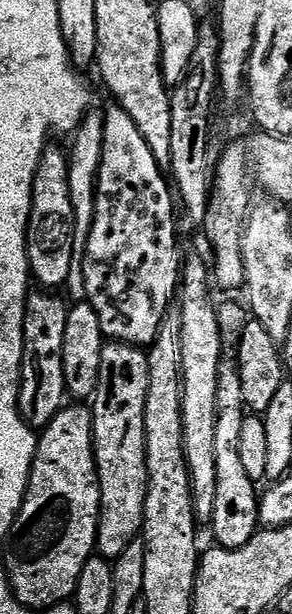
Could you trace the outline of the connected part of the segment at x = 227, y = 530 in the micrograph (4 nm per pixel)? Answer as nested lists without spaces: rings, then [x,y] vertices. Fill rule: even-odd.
[[[222,359],[218,368],[218,392],[217,392],[217,421],[215,422],[215,504],[211,523],[211,530],[218,545],[222,548],[238,548],[247,546],[253,535],[259,531],[257,518],[257,505],[259,503],[259,488],[251,478],[247,478],[247,472],[243,470],[243,462],[239,459],[239,434],[243,431],[243,422],[247,415],[243,402],[243,386],[239,382],[239,370],[232,359]]]

